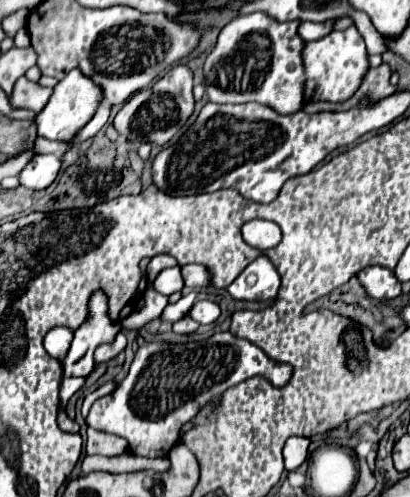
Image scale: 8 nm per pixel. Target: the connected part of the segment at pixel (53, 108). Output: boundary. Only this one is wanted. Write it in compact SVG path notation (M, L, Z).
M72 70L64 80L56 84L54 94L50 96L50 102L35 117L38 135L62 142L70 140L80 128L84 128L90 122L90 118L98 108L100 96L102 96L102 90L90 78L82 76L80 70Z

